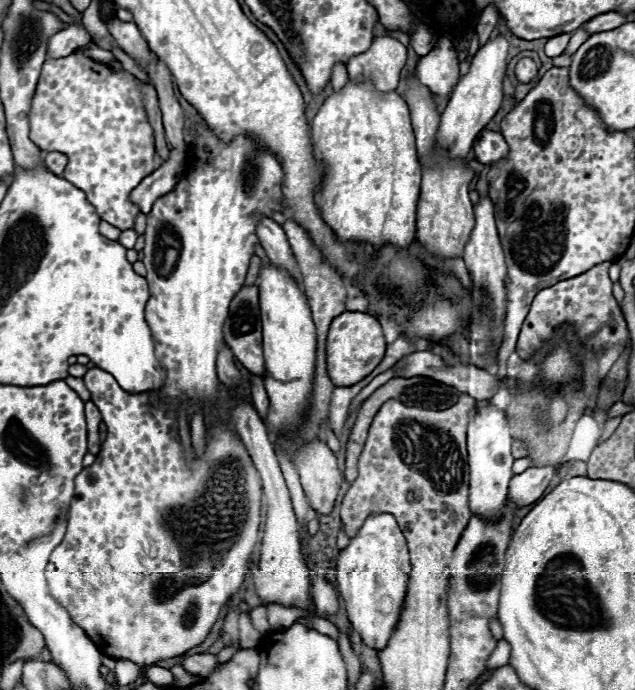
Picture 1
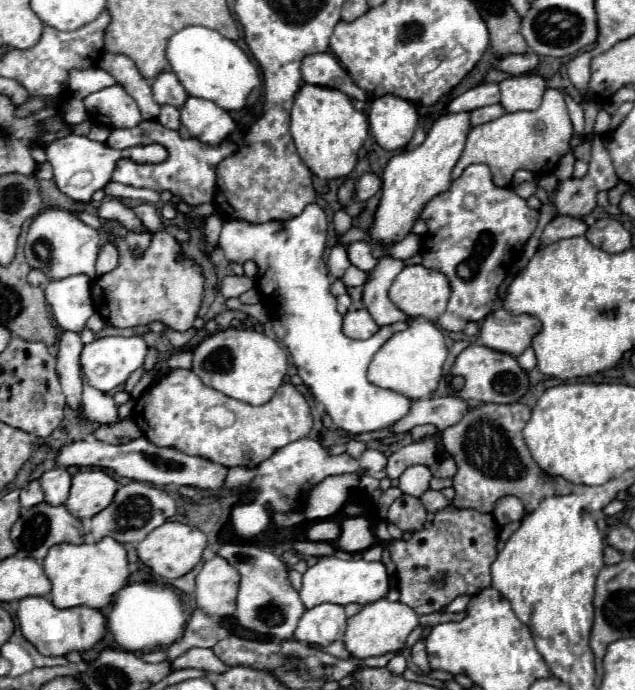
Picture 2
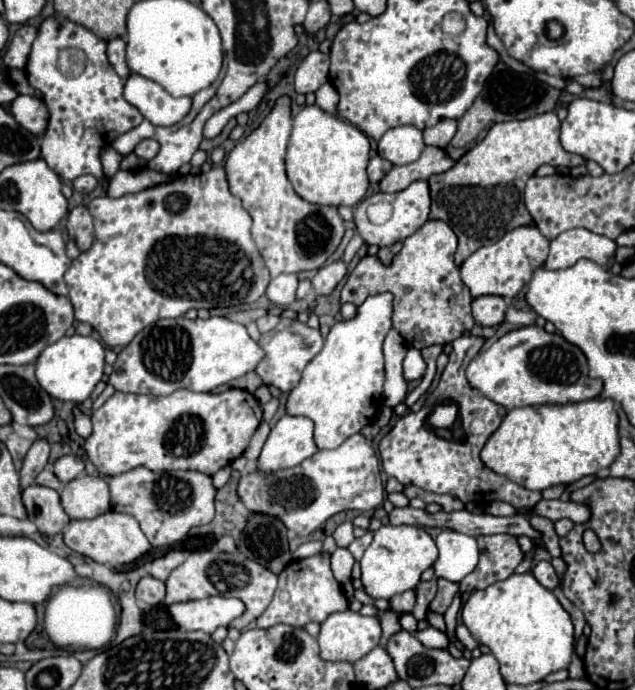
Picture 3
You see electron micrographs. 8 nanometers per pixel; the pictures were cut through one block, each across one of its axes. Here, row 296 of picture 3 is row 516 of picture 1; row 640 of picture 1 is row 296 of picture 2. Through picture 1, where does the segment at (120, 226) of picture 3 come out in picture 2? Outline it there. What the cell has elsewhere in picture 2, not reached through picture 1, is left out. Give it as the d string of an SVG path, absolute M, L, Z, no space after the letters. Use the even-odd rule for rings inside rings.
M164 230L154 232L152 244L142 258L136 258L124 240L118 240L116 246L120 252L118 268L108 276L96 278L92 284L98 314L116 328L132 328L160 320L172 330L190 330L204 298L204 276L192 260L184 258L176 262L176 256L182 254L178 242Z

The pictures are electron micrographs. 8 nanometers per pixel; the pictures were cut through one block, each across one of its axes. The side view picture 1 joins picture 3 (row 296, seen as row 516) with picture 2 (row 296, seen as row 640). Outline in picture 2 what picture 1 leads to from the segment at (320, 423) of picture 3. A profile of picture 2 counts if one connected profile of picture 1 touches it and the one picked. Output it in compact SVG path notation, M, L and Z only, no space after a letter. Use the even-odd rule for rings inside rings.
M380 258L378 266L370 272L368 284L364 284L364 304L376 324L386 326L400 320L408 320L404 312L400 312L392 300L388 298L388 288L392 280L402 272L404 262L394 258Z

